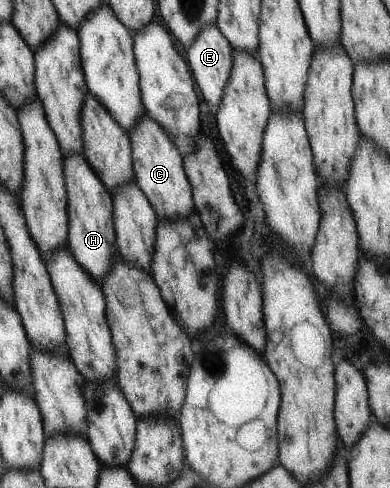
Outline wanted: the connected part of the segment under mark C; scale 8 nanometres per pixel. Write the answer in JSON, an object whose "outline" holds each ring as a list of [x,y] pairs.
{"outline":[[[143,111],[141,118],[133,124],[133,130],[126,134],[129,138],[129,154],[133,164],[133,176],[137,188],[145,195],[147,202],[151,205],[153,212],[161,222],[175,222],[175,218],[185,218],[187,212],[191,212],[191,188],[189,180],[183,170],[182,158],[173,144],[173,140],[165,134],[153,118],[149,118]]]}

